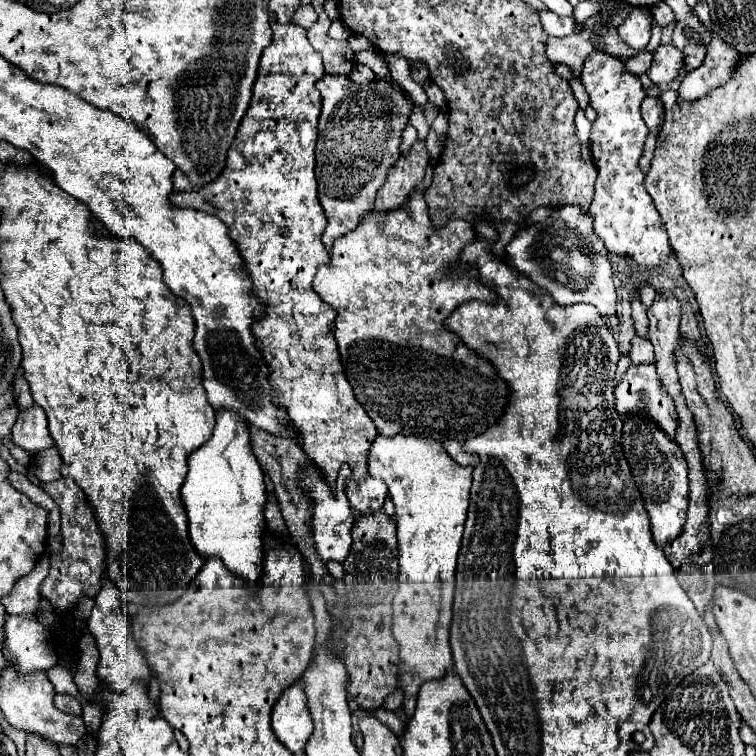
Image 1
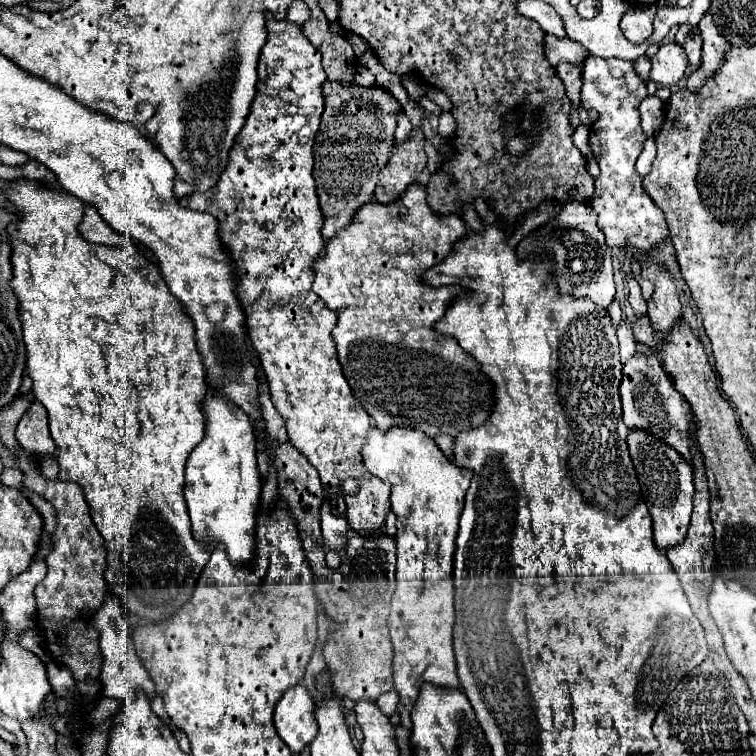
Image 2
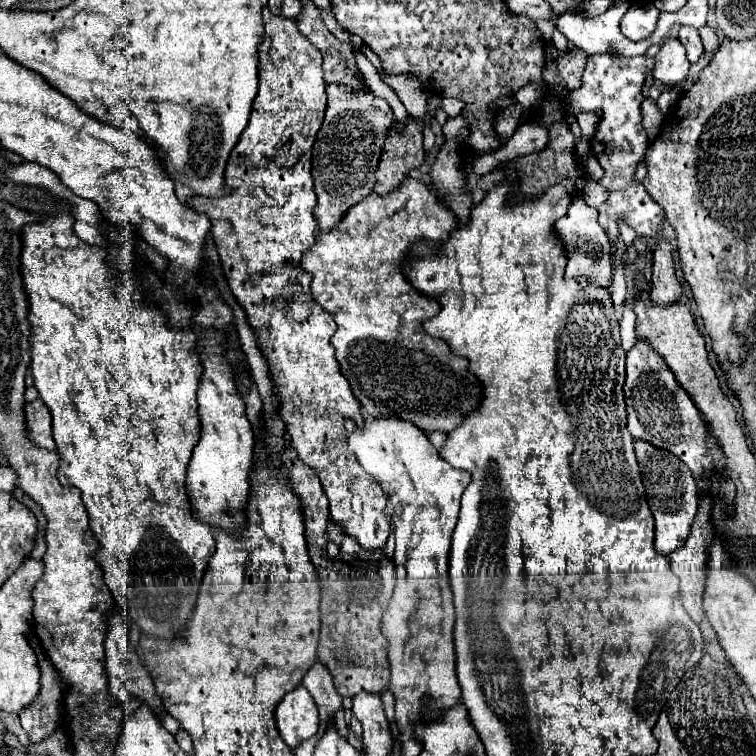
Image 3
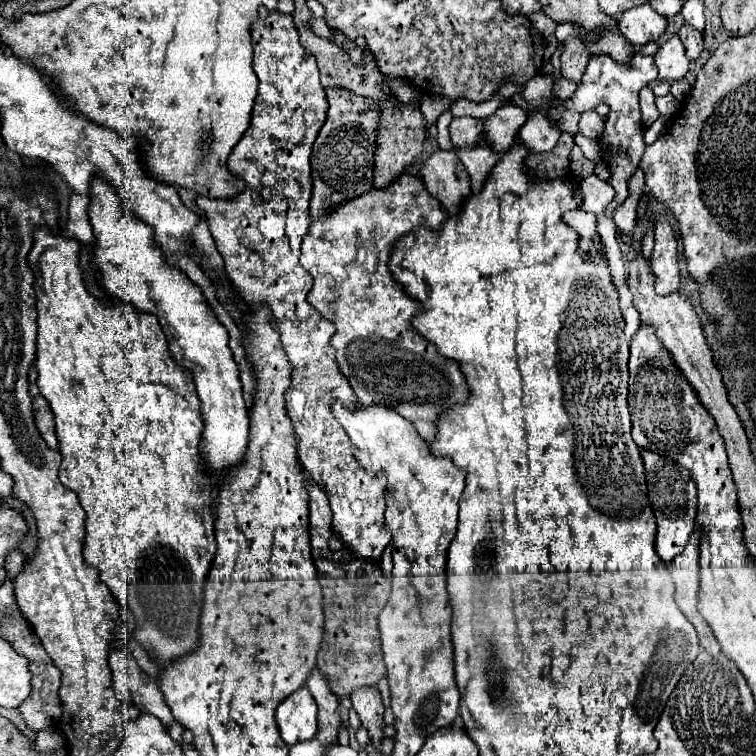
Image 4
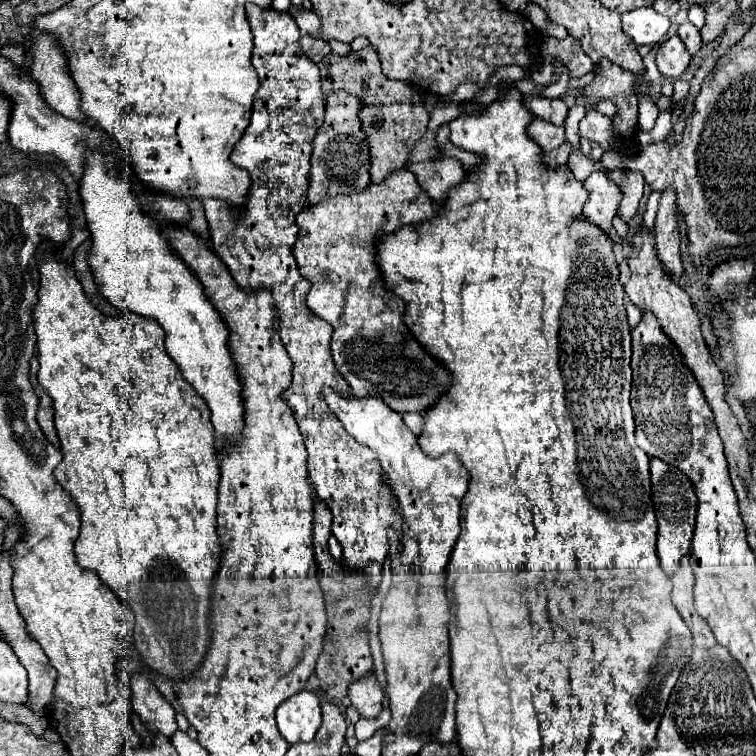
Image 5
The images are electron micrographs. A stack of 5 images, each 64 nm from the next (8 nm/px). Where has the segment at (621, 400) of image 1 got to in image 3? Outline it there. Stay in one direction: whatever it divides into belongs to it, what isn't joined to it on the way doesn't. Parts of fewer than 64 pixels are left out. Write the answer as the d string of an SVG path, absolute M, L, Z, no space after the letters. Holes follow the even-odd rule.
M638 338L636 346L628 350L626 358L626 408L628 408L628 430L636 440L650 442L656 448L664 448L678 456L694 474L700 492L712 492L712 476L720 472L724 456L716 448L712 436L708 436L708 426L700 416L700 410L692 398L680 388L674 372L664 364L664 358L644 340Z

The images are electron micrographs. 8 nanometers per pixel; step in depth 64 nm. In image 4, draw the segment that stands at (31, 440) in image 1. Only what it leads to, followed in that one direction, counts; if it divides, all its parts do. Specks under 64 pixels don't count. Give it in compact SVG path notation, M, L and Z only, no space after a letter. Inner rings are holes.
M38 394L34 398L34 420L36 420L36 426L42 434L42 438L46 440L46 444L50 448L58 448L58 440L54 434L54 414L50 410L48 400L42 394Z

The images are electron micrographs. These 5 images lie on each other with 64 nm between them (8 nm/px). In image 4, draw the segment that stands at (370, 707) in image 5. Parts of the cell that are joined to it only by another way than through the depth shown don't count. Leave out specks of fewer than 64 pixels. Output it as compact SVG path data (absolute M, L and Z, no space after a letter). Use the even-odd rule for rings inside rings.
M376 686L372 688L360 688L356 692L352 692L350 696L352 706L356 708L362 724L370 730L370 740L376 748L380 748L380 740L382 740L382 714L384 714L384 704L380 698L380 690Z

